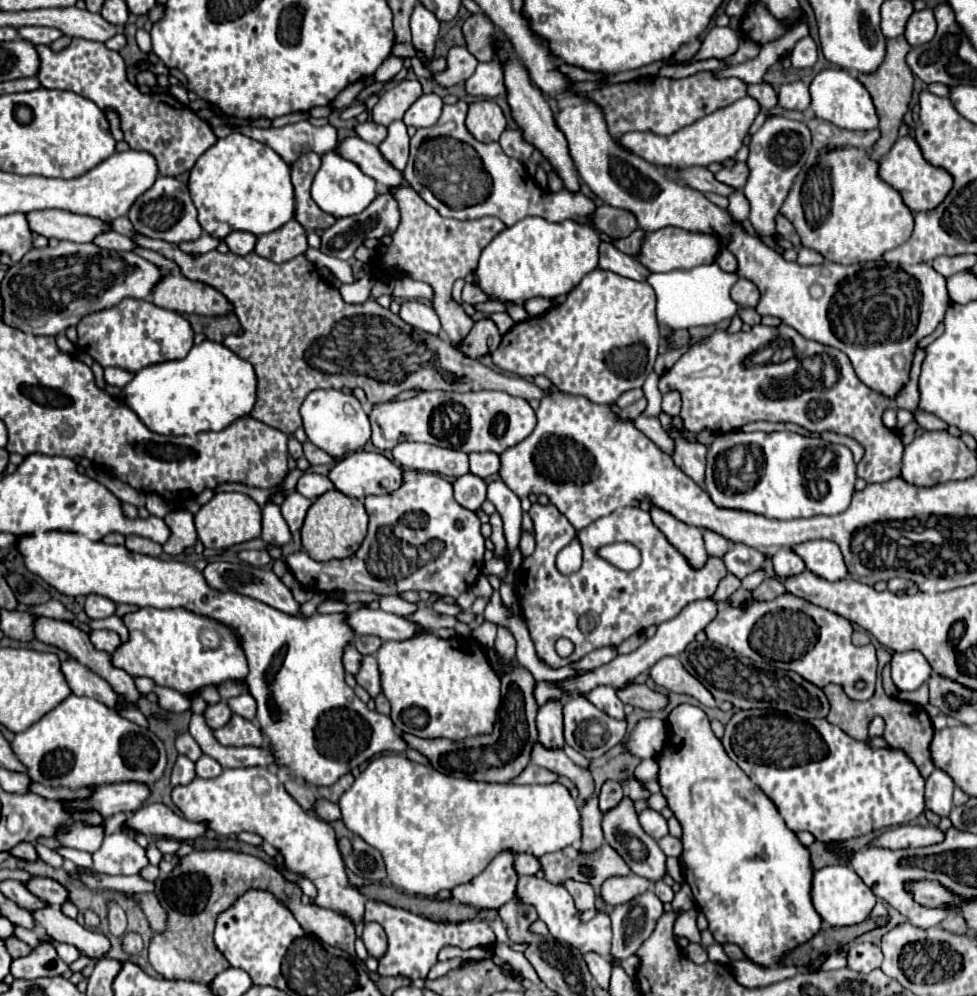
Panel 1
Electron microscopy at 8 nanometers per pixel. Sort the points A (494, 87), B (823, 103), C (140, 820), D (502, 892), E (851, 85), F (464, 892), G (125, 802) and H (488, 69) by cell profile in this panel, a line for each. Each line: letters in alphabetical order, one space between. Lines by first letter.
A H
B E
C
D F
G

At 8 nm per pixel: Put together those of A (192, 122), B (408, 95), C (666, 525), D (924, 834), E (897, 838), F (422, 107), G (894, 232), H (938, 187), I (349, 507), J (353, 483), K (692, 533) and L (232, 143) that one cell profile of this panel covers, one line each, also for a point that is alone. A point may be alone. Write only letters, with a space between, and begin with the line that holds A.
A
B
C K
D E
F
G
H
I
J
L

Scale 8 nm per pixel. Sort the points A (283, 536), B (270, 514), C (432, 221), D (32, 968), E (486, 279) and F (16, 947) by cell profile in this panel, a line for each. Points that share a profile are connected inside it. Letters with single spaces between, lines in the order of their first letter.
A B
C
D
E
F

